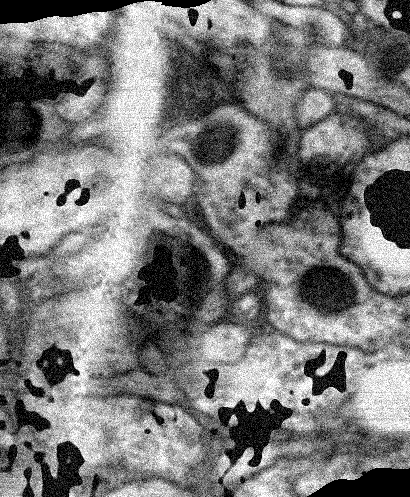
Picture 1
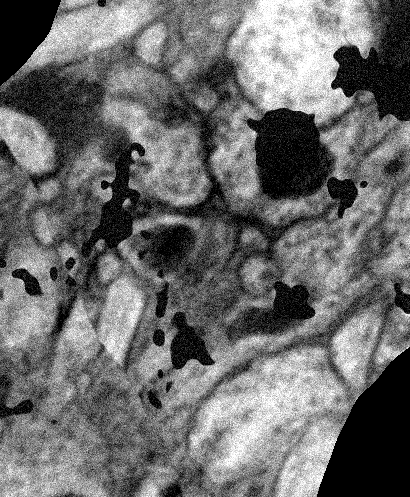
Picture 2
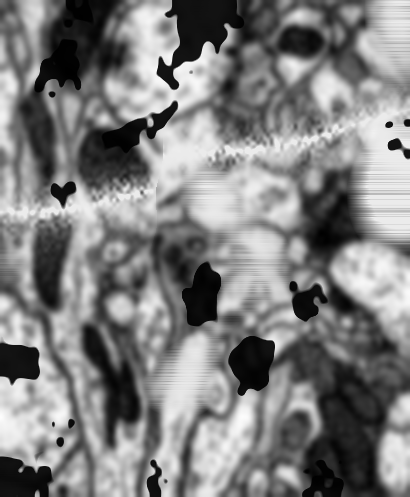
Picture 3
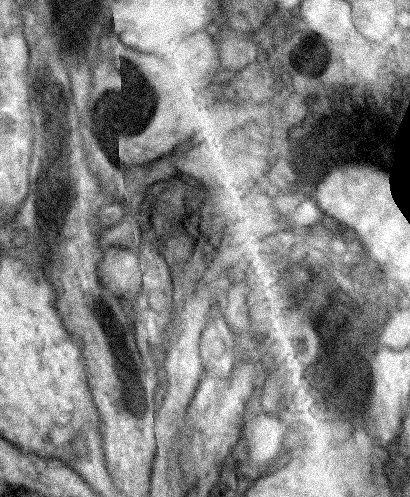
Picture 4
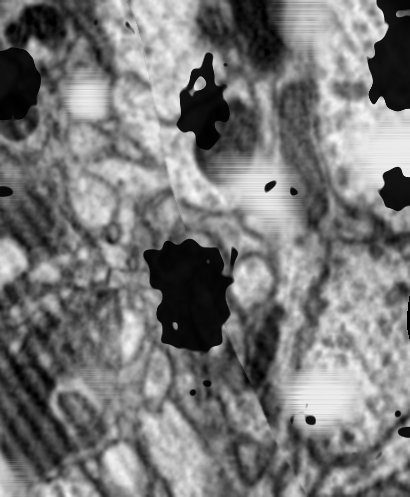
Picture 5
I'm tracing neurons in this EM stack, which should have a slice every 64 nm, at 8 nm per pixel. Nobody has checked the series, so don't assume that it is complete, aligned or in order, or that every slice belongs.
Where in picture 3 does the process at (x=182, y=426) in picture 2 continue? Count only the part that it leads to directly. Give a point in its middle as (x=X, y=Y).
(x=69, y=488)

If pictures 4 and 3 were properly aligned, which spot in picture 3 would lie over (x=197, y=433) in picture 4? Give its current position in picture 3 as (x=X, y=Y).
(x=189, y=477)

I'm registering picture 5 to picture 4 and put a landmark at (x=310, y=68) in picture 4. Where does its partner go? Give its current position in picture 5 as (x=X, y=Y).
(x=18, y=129)

